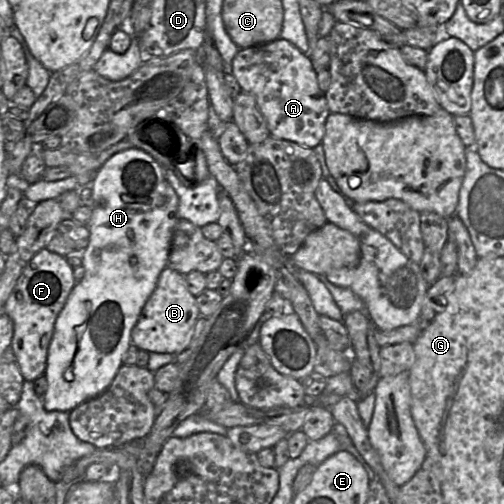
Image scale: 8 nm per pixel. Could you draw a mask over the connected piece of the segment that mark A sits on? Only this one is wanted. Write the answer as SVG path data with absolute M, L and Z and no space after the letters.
M278 38L266 44L240 49L232 61L232 75L236 78L241 90L255 99L272 137L295 142L311 149L321 144L330 111L324 93L318 86L317 72L309 54L302 53L289 41Z

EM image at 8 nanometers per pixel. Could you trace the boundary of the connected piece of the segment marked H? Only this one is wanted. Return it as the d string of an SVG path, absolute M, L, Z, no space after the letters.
M137 147L120 151L111 156L98 170L91 188L93 206L88 226L90 239L82 258L85 274L80 282L75 283L64 307L60 311L55 321L52 339L48 347L47 366L44 374L48 387L42 397L44 408L48 412L70 412L80 404L99 396L110 386L119 368L124 364L123 355L132 343L131 332L141 314L142 308L155 290L160 273L164 268L168 267L173 228L178 220L178 196L176 192L163 176L159 163L148 153Z

